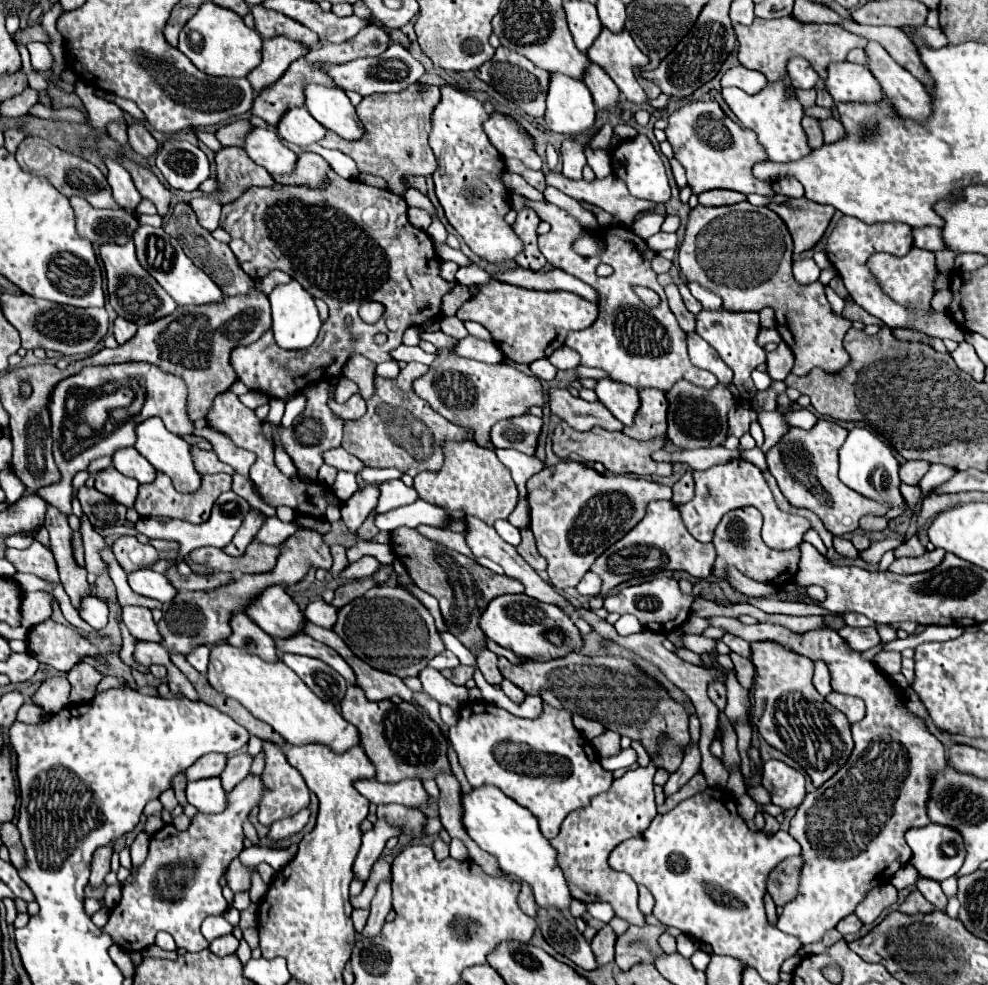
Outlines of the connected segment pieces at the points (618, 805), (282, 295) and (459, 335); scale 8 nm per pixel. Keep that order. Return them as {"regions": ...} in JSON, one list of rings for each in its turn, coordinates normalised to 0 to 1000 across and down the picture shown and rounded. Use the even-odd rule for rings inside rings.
{"regions":[[[[658,775],[654,781],[646,779],[636,783],[632,789],[623,791],[613,805],[599,809],[597,817],[577,825],[569,838],[567,846],[557,854],[557,858],[565,866],[565,878],[575,894],[577,909],[589,917],[613,915],[619,919],[626,931],[634,933],[640,939],[652,939],[652,929],[646,923],[646,903],[638,888],[617,882],[615,868],[617,864],[638,852],[654,844],[654,840],[664,829],[664,815],[662,815],[662,795],[660,789],[664,779]]],[[[294,285],[289,289],[279,289],[277,295],[271,299],[273,308],[275,308],[275,336],[279,342],[279,348],[285,354],[310,354],[314,352],[324,336],[324,322],[322,322],[322,314],[318,310],[318,302],[302,287],[302,285]]],[[[462,321],[448,323],[445,336],[461,343],[464,347],[474,341],[474,336],[470,332],[469,327]]]]}

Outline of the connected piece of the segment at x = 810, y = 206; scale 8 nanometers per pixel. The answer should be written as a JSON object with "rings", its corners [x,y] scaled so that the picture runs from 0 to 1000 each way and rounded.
{"rings":[[[816,200],[800,202],[796,206],[779,206],[777,212],[781,212],[798,230],[802,245],[804,245],[804,257],[810,259],[816,253],[822,253],[826,245],[834,239],[842,218],[844,210],[840,208],[828,208]]]}

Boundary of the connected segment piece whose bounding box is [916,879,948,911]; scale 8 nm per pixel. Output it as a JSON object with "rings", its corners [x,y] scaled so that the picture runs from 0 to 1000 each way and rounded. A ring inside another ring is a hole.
{"rings":[[[929,892],[929,894],[927,894],[927,901],[929,901],[929,903],[933,905],[933,909],[945,919],[947,925],[957,925],[960,913],[957,913],[951,896],[947,896],[947,894],[937,894],[937,892]]]}

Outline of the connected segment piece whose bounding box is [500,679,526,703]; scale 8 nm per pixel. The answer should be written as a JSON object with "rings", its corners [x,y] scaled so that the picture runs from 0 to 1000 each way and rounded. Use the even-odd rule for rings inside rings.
{"rings":[[[512,689],[508,691],[508,695],[506,695],[506,697],[508,697],[508,702],[510,702],[510,704],[520,712],[520,714],[528,714],[528,712],[530,712],[530,708],[532,708],[528,699],[524,699],[520,693],[516,693],[516,691],[512,691]]]}

